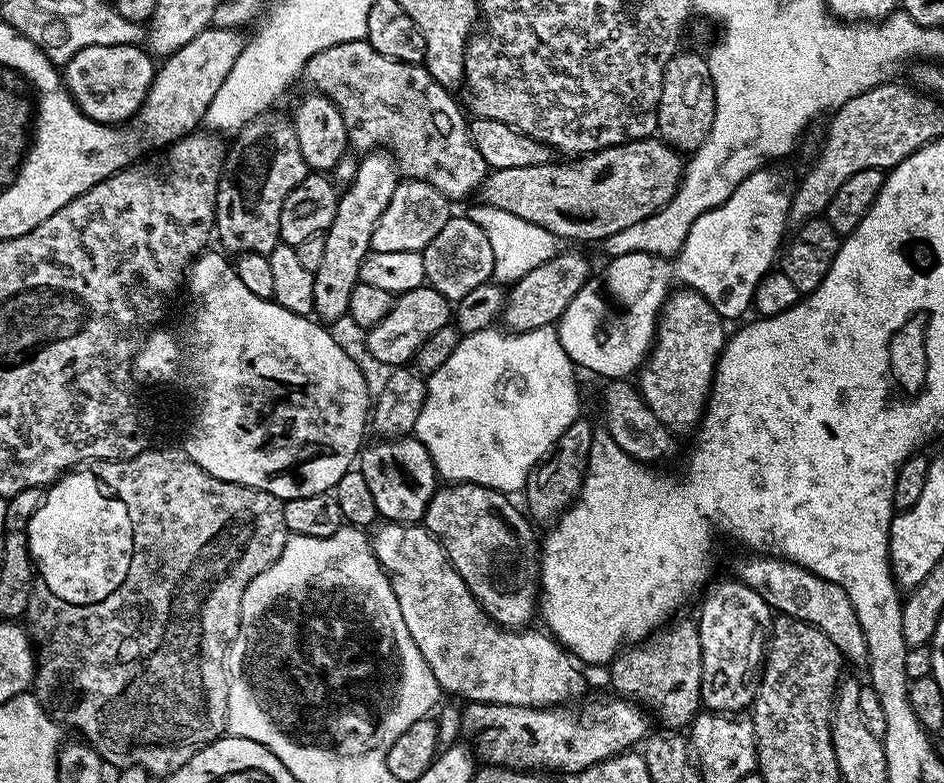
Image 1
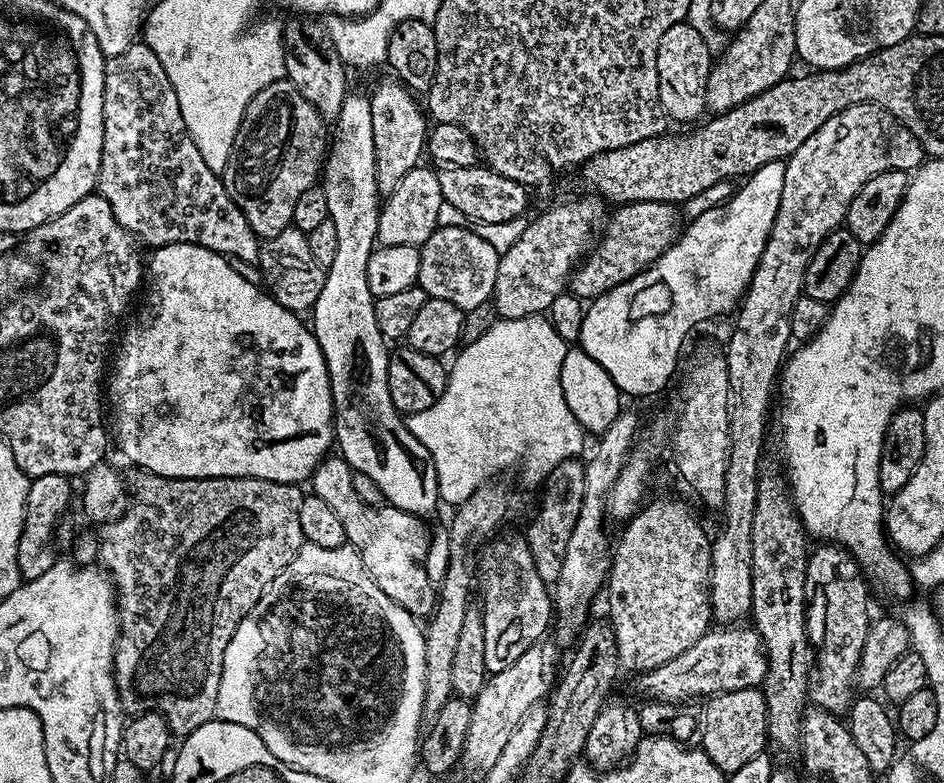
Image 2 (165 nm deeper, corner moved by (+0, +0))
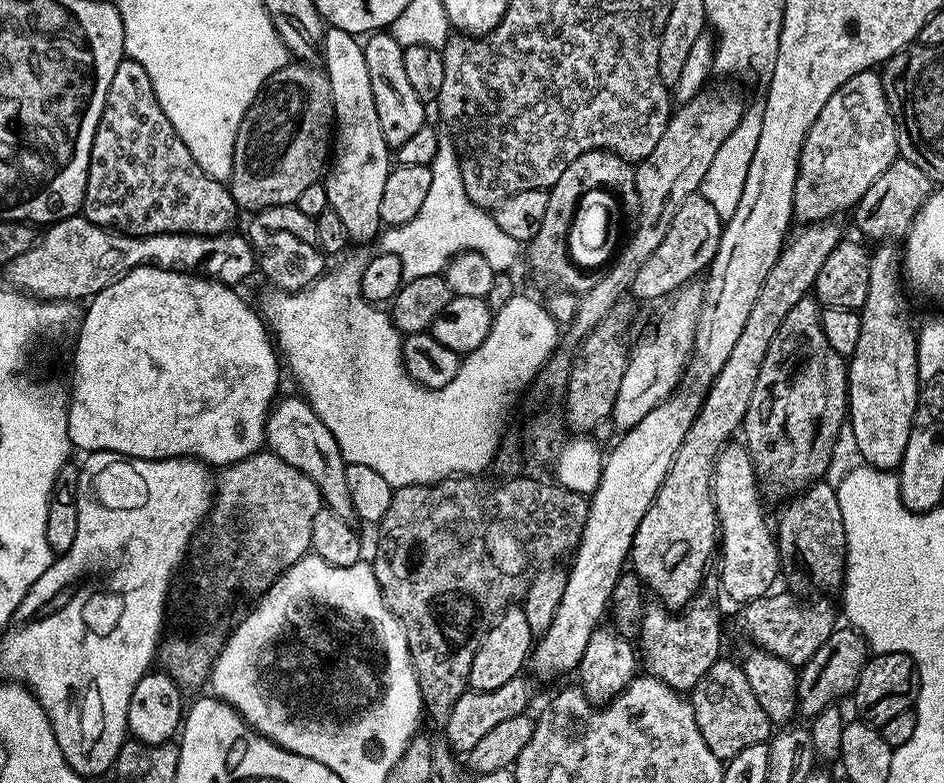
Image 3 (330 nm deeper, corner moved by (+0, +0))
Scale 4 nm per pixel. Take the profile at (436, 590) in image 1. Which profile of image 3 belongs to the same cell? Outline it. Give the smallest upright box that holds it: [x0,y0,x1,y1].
[264,396,354,521]

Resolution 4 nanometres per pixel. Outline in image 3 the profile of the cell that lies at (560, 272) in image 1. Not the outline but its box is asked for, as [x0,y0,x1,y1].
[631,194,723,300]

